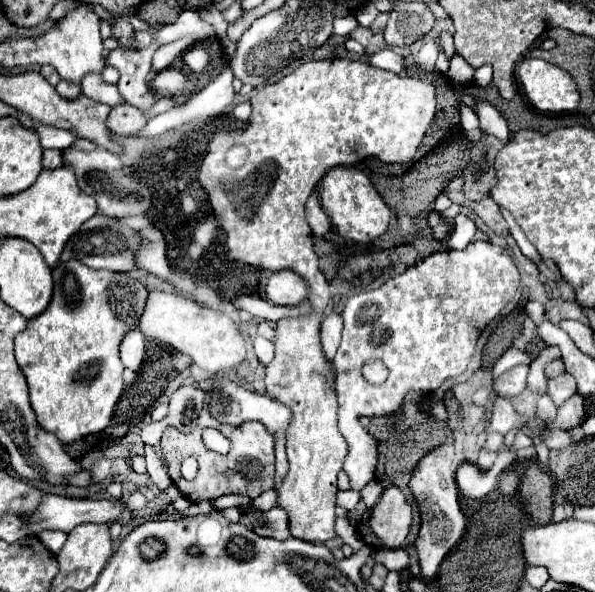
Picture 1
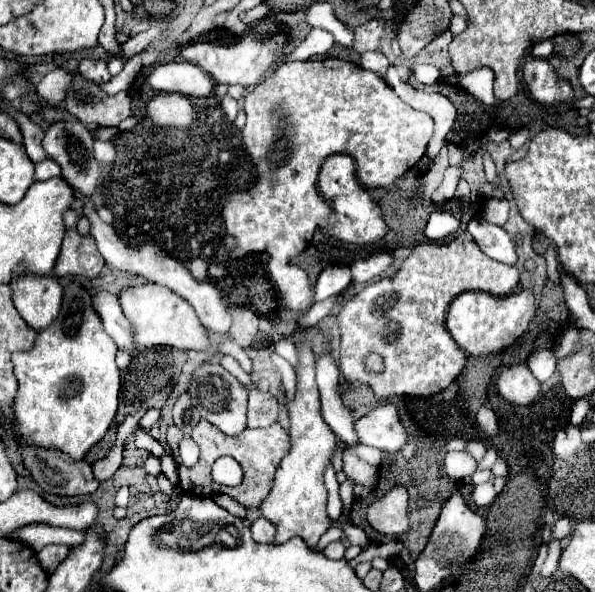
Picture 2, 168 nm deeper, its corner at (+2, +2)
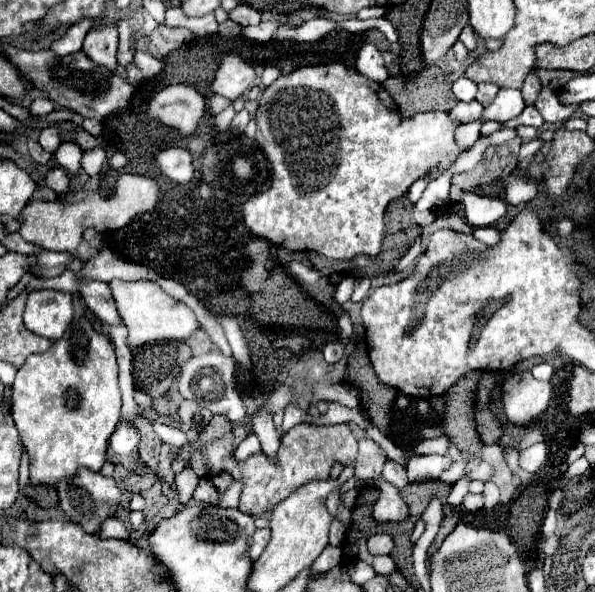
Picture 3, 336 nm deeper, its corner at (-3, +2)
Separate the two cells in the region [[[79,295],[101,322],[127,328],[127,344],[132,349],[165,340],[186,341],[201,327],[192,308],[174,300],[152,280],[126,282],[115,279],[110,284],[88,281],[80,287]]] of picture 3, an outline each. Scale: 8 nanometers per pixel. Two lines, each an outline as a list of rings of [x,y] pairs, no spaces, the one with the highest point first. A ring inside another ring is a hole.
[[[115,279],[110,287],[123,326],[128,330],[127,344],[132,349],[165,340],[186,341],[201,327],[192,308],[174,300],[152,280],[126,282]]]
[[[97,280],[84,282],[80,287],[79,295],[82,296],[86,306],[101,322],[108,323],[108,325],[123,326],[110,284]]]

